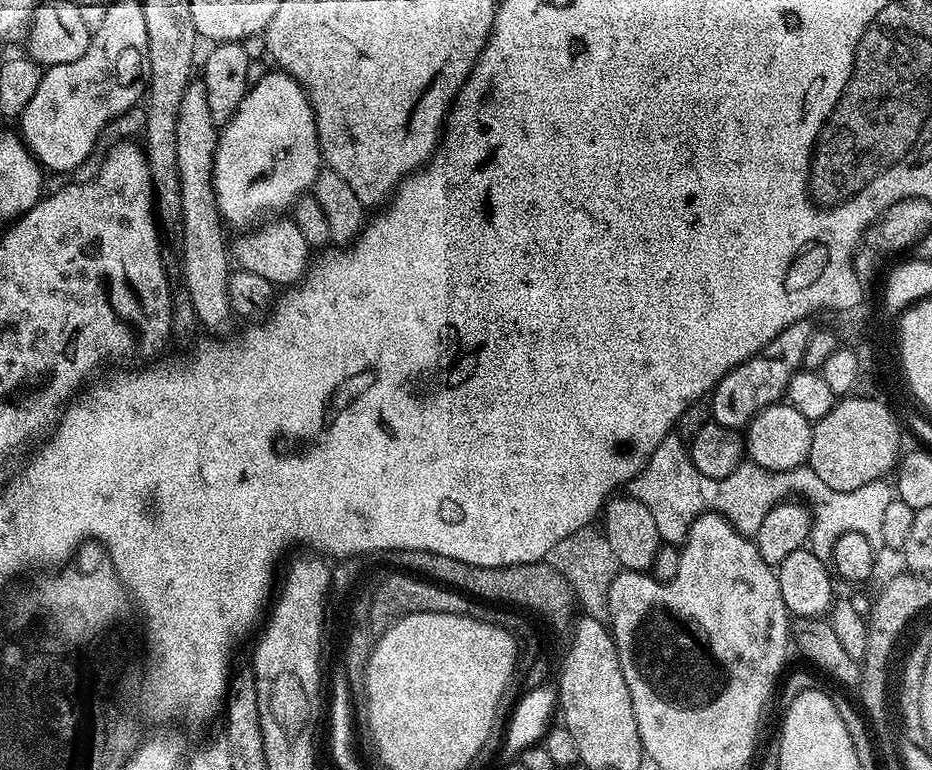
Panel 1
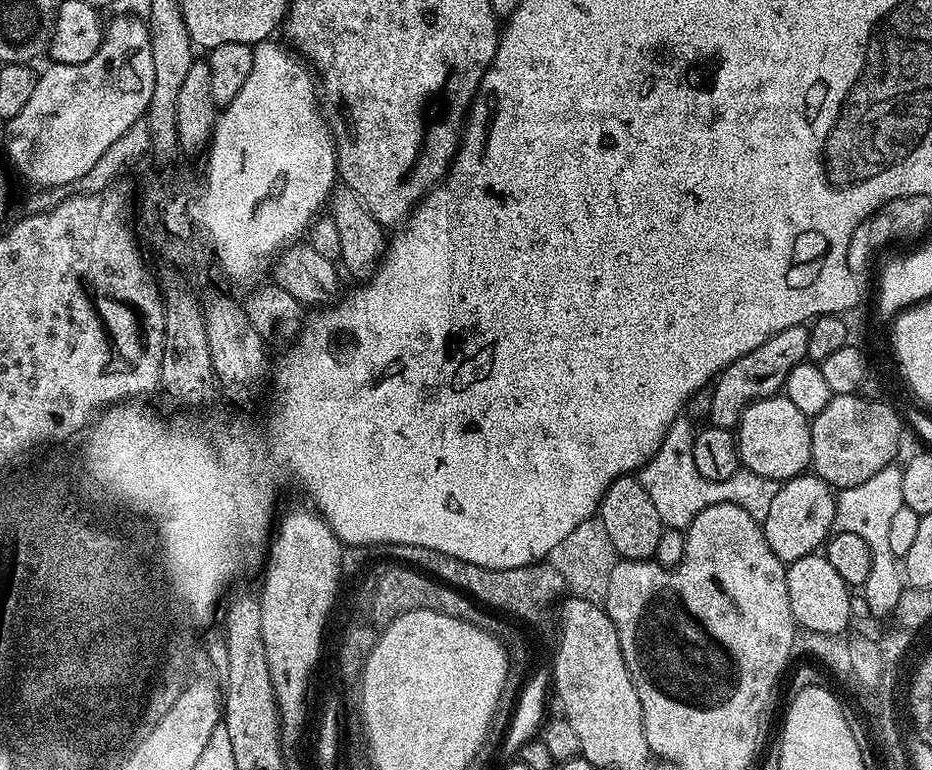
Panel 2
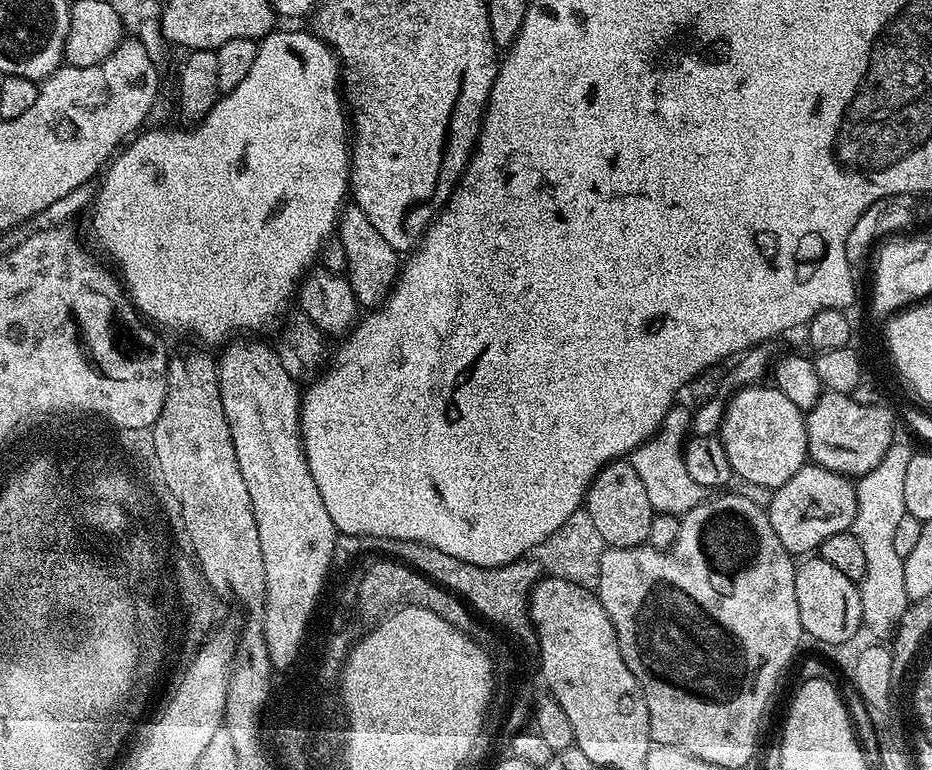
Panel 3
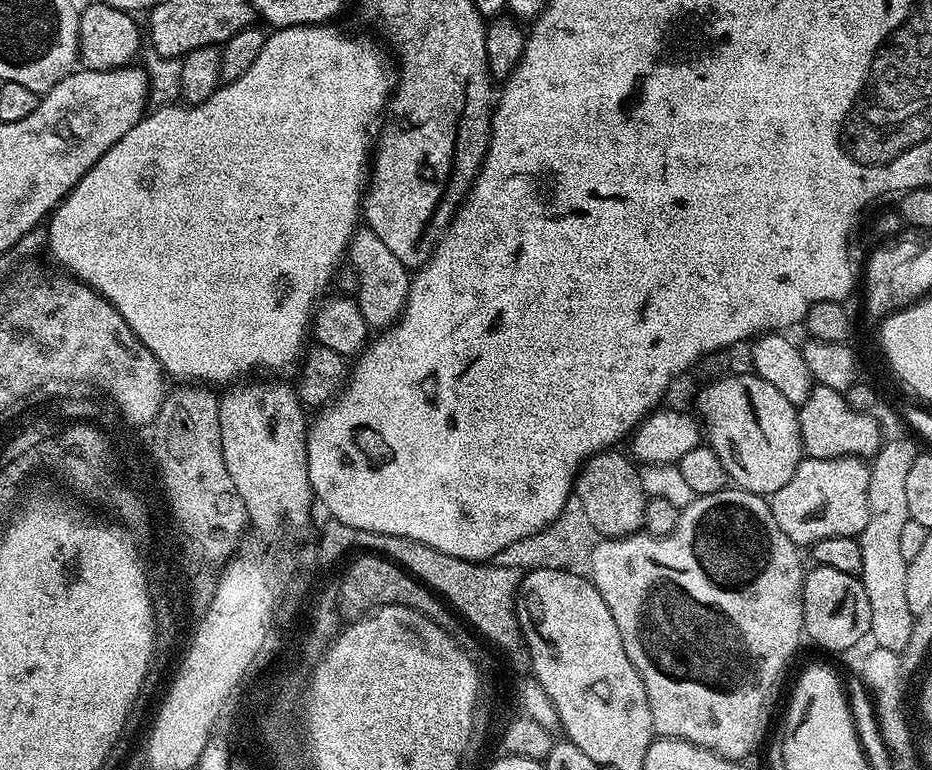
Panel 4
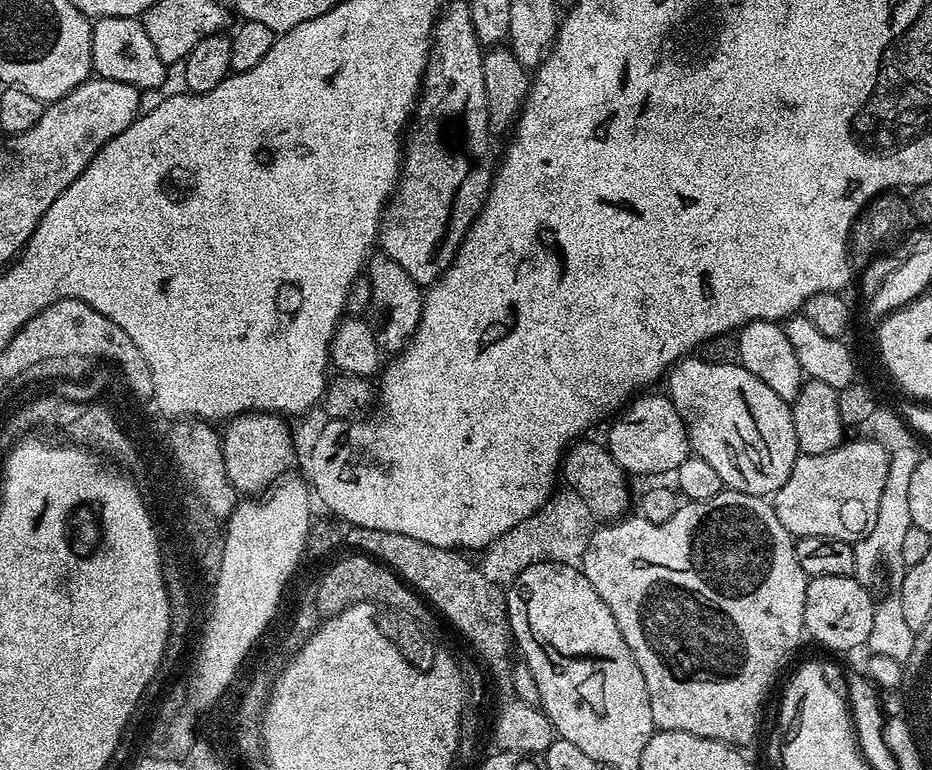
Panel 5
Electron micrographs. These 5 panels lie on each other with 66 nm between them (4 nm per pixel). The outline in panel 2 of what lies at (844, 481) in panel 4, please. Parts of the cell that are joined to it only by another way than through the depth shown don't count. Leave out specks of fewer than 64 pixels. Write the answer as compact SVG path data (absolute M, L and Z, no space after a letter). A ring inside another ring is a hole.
M815 474L795 476L777 487L774 498L768 504L762 527L777 558L783 560L785 565L813 555L827 541L836 522L836 497L832 485Z

